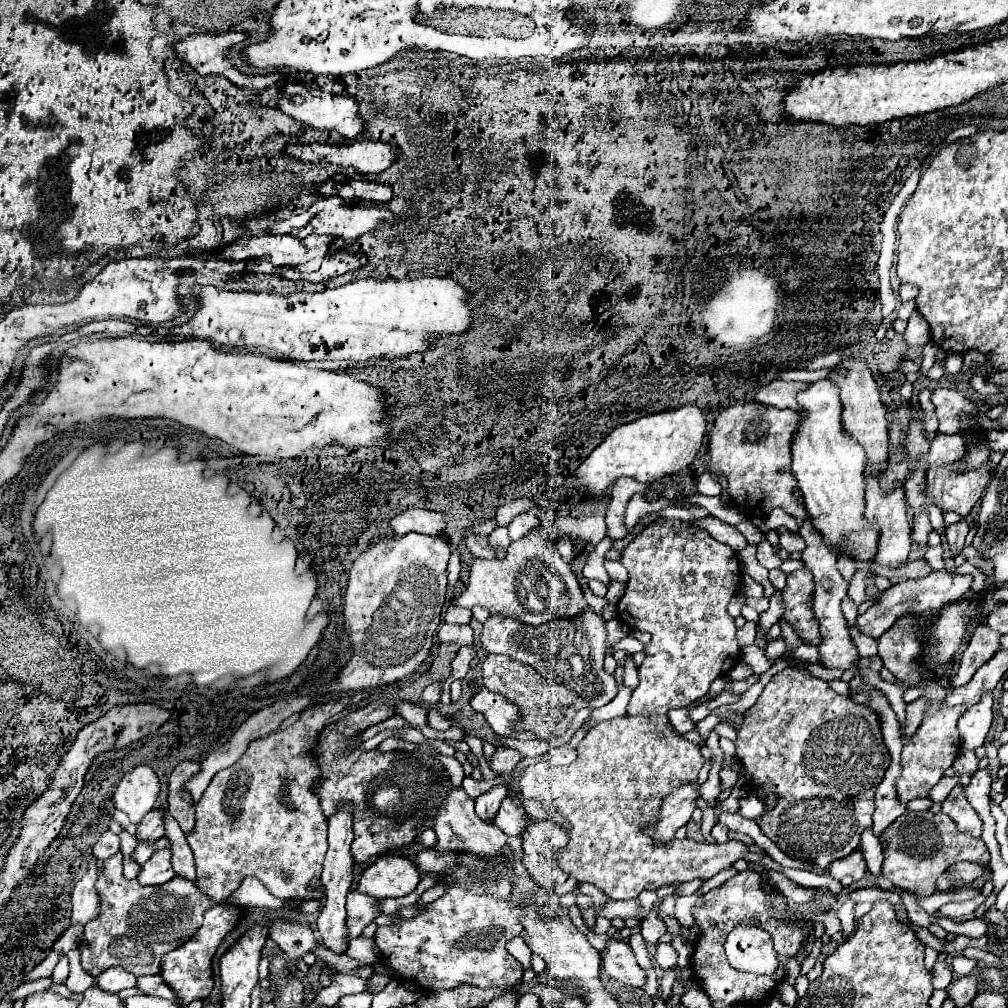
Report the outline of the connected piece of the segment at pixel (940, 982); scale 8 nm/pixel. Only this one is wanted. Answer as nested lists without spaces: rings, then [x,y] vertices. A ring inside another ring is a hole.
[[[937,961],[935,967],[933,967],[933,971],[931,971],[931,977],[933,977],[931,983],[933,983],[934,989],[945,989],[945,987],[951,983],[953,973],[951,973],[951,969],[947,967],[947,963]]]

